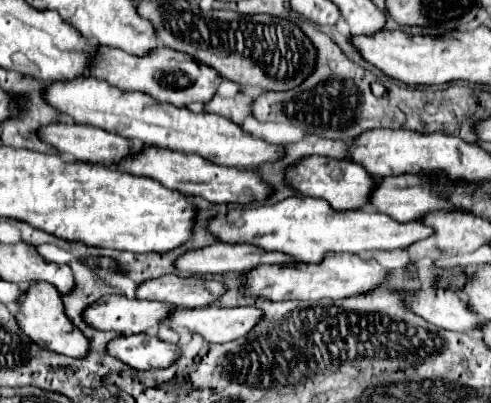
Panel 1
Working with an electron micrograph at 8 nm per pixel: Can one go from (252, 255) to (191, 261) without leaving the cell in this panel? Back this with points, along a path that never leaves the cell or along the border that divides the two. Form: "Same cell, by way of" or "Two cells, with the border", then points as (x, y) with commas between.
Same cell, by way of (248, 258)

